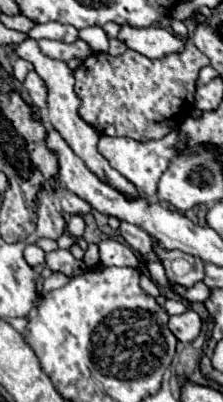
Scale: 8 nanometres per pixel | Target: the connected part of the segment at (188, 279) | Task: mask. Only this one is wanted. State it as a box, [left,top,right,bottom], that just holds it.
[154,240,204,288]

